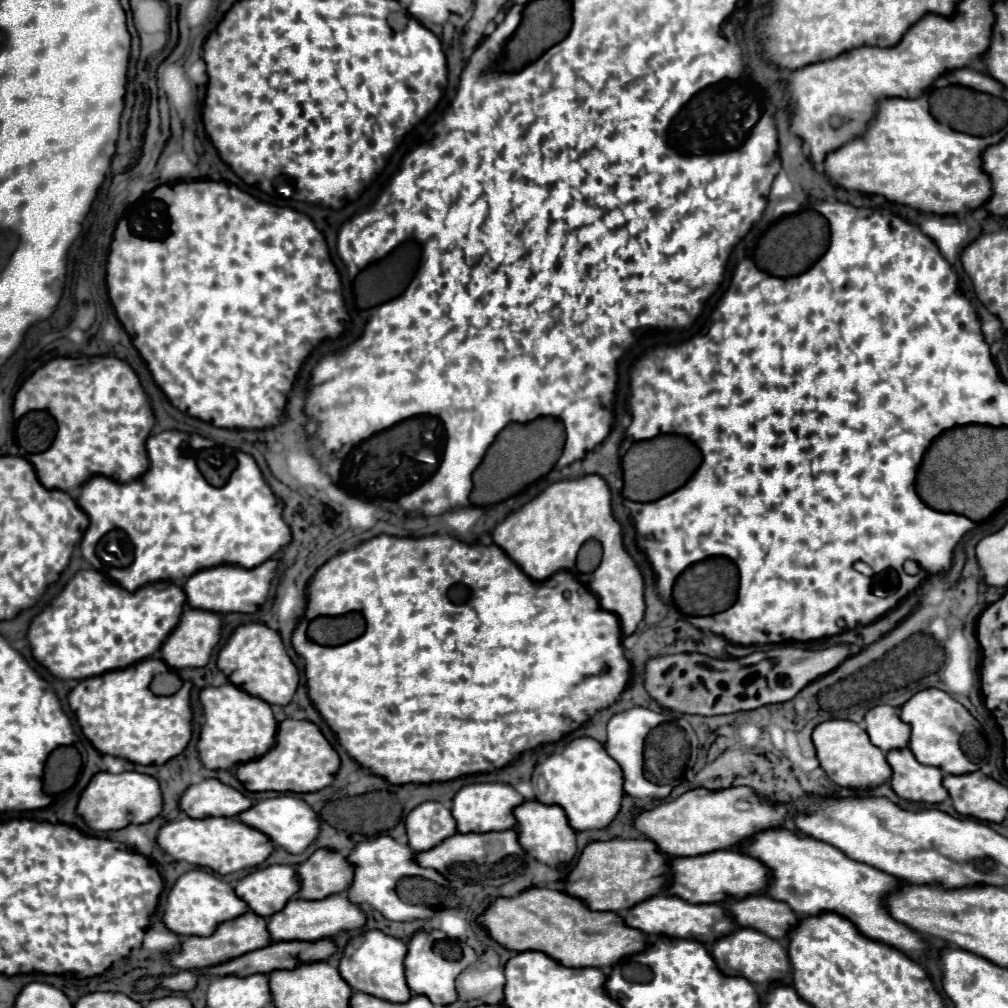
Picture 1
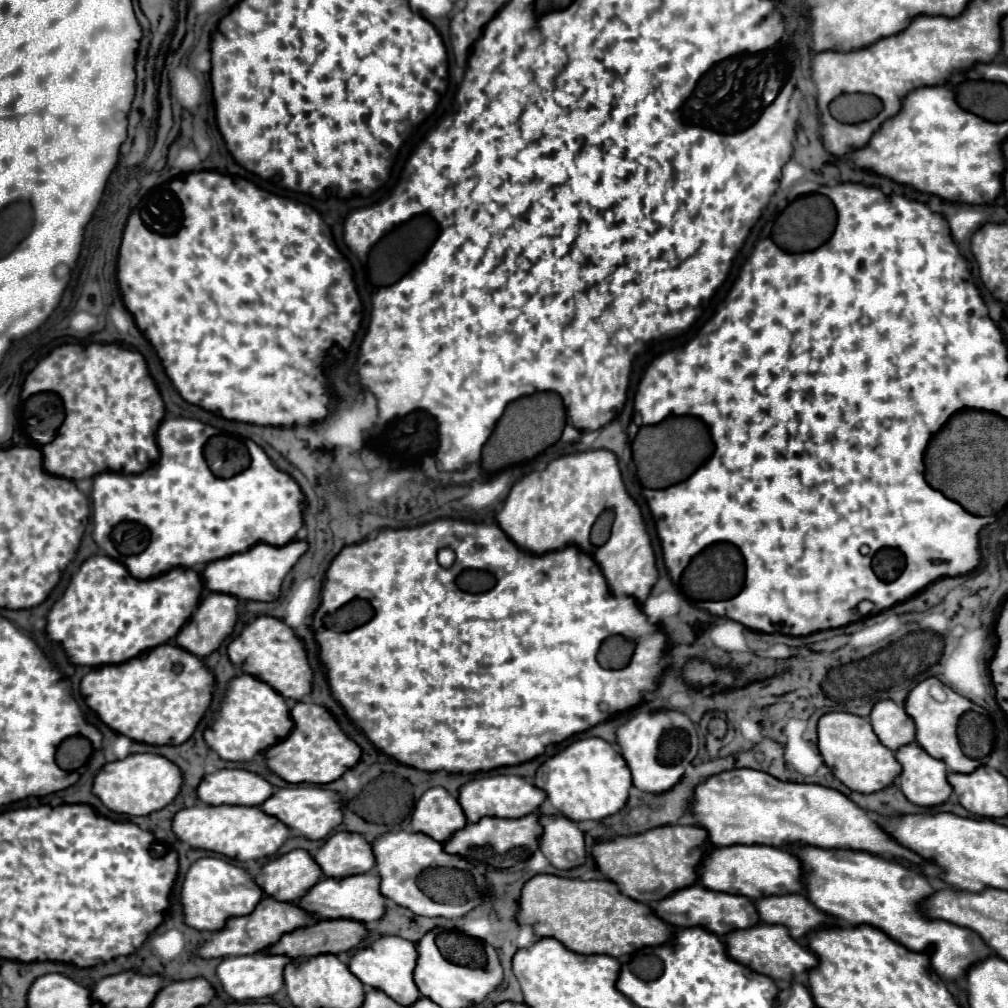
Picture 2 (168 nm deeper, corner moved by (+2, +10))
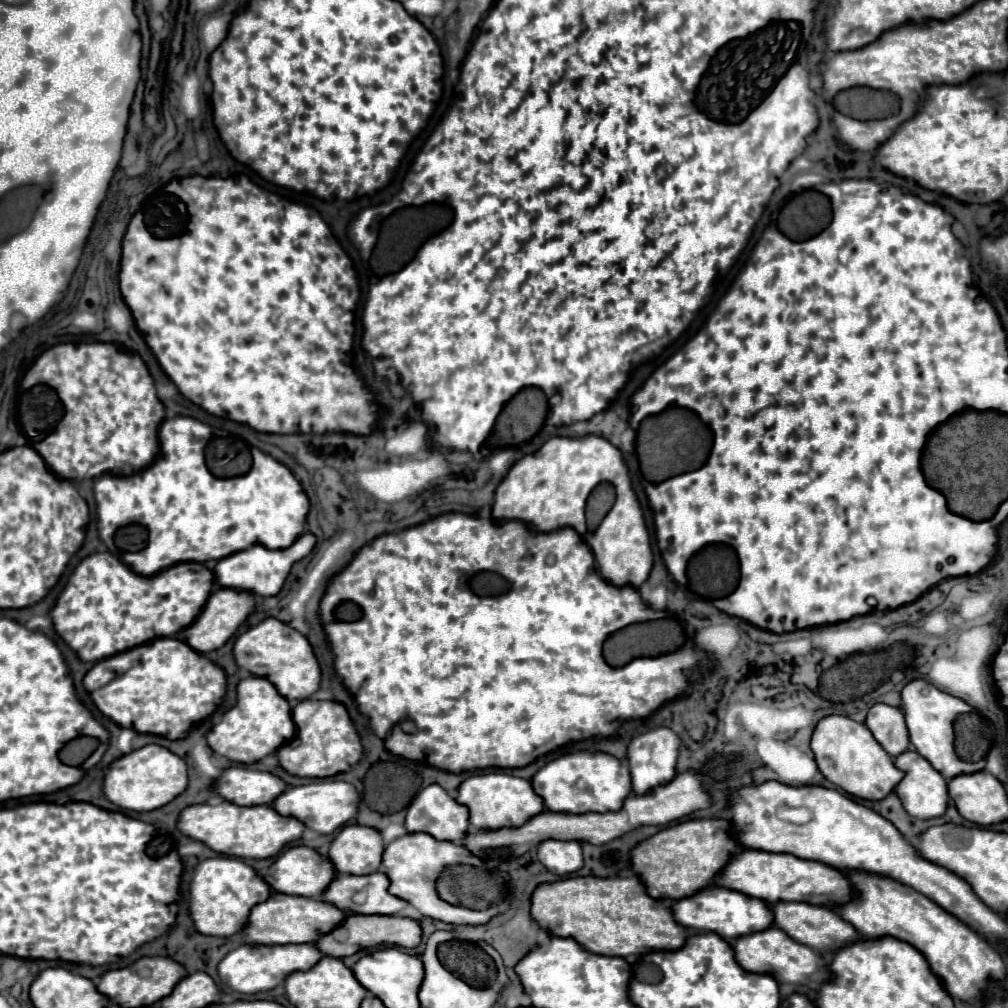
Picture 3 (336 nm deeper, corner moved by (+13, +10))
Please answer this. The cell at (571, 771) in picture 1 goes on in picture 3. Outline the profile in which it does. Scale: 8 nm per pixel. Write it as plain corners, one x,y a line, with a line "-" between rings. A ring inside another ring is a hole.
570,752
540,768
532,778
532,788
542,796
544,806
552,812
586,814
586,812
616,812
630,794
628,764
604,752

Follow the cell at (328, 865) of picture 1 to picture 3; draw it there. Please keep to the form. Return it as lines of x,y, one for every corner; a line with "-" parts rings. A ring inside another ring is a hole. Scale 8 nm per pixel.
344,826
332,840
326,858
340,874
372,874
380,866
384,842
366,826

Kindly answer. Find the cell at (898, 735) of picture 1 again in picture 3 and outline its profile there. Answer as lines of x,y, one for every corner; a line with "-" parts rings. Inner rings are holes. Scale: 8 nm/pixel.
876,704
868,710
866,722
868,730
874,734
876,742
890,754
898,756
908,750
908,728
904,722
904,714
900,708
888,704

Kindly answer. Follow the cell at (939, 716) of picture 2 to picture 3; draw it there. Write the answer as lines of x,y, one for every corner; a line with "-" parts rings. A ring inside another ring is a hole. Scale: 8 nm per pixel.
912,680
904,686
902,690
902,712
906,716
908,732
910,732
910,742
914,744
916,752
924,756
946,780
952,780
958,774
972,774
984,768
984,762
962,762
956,752
954,752
954,730
952,722
958,714
962,712
972,712
972,706
968,706
964,700
954,698
932,684
928,684
928,696
922,694
926,688
924,680

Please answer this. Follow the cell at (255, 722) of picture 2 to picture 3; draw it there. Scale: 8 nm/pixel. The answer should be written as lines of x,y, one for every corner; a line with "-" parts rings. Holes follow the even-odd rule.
244,678
238,682
238,698
236,704
224,712
222,720
212,726
212,730
206,734
206,744
220,756
226,756
232,762
240,764
252,764
272,752
276,752
282,744
286,744
296,728
292,722
290,704
286,698
274,690
272,682
266,678

